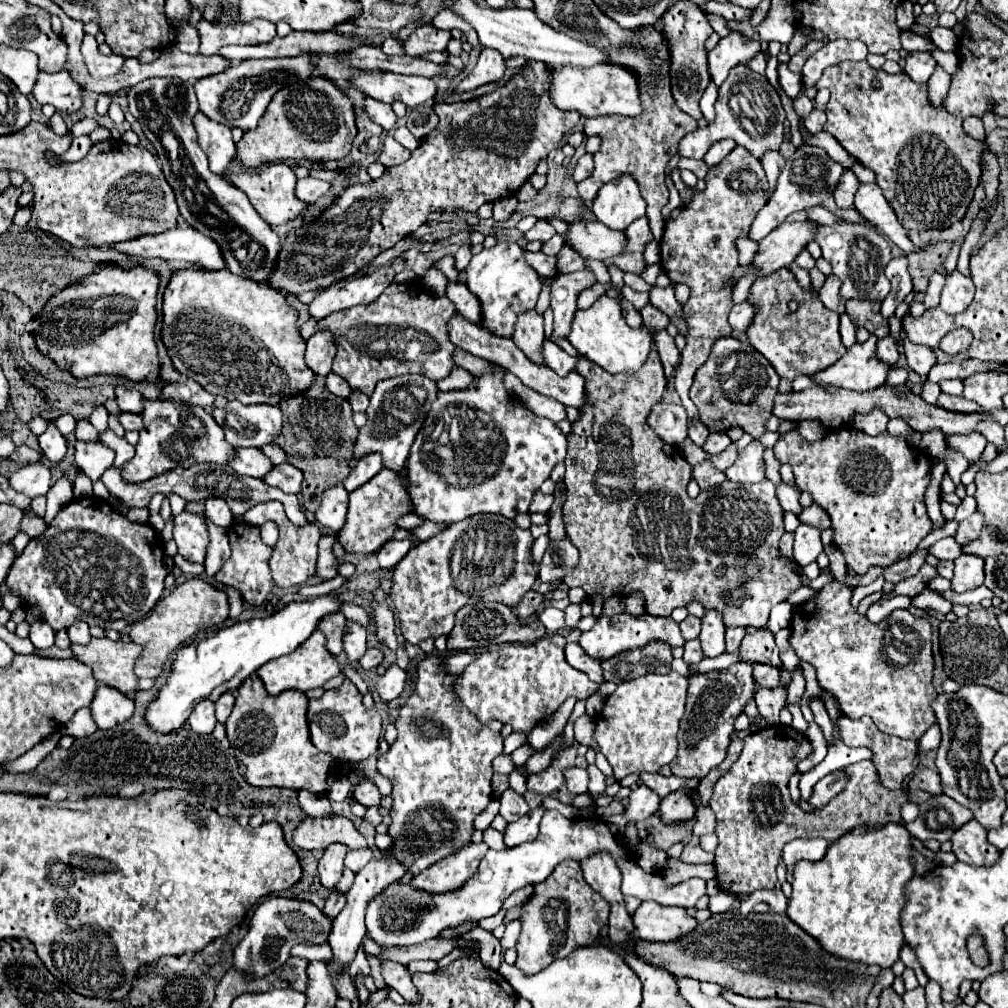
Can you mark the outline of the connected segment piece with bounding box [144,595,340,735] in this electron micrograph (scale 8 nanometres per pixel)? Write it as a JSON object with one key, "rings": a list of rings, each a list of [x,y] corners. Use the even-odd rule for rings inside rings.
{"rings":[[[330,595],[314,597],[310,601],[294,601],[276,615],[234,623],[232,627],[218,629],[216,633],[202,639],[196,637],[190,645],[182,647],[176,653],[166,683],[162,685],[160,693],[148,703],[144,715],[148,727],[162,735],[178,731],[202,699],[216,699],[226,691],[238,689],[246,677],[256,673],[258,667],[262,667],[270,659],[292,653],[318,627],[320,617],[336,613],[338,607],[340,601]]]}

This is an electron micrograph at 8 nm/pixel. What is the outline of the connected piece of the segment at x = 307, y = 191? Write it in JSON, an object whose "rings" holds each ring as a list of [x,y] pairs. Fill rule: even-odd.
{"rings":[[[304,177],[304,179],[298,179],[294,191],[296,191],[296,197],[300,201],[314,203],[316,199],[320,199],[322,195],[326,195],[330,191],[330,183],[318,181],[318,179],[312,179],[312,177]]]}

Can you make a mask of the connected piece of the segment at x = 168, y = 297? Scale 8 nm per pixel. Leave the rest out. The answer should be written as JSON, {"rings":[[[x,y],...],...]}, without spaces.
{"rings":[[[202,267],[174,271],[162,297],[162,341],[174,369],[200,383],[208,393],[222,395],[228,401],[238,399],[244,405],[280,405],[286,397],[302,393],[314,383],[316,375],[304,365],[304,341],[296,331],[296,319],[296,311],[280,291],[234,275],[226,267],[218,271]]]}

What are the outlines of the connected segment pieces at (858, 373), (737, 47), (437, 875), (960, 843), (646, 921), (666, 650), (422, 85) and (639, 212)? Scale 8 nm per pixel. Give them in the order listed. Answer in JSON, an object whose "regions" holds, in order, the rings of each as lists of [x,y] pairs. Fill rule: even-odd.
{"regions":[[[[870,337],[864,345],[852,345],[840,361],[820,373],[814,373],[810,379],[822,389],[840,387],[864,393],[884,385],[888,371],[888,365],[880,365],[880,361],[876,361],[876,337]]],[[[738,31],[720,39],[718,45],[708,51],[708,71],[714,85],[720,87],[732,67],[738,63],[748,63],[756,53],[760,53],[760,43],[756,39],[744,37]]],[[[470,843],[460,847],[456,853],[436,861],[422,873],[412,877],[412,885],[418,889],[428,889],[432,893],[444,893],[448,889],[458,889],[472,877],[486,855],[488,845],[486,843]]],[[[974,819],[958,827],[950,843],[952,843],[952,853],[960,861],[974,865],[974,867],[992,865],[996,857],[1000,857],[1000,851],[986,841],[986,829]]],[[[644,901],[632,913],[636,935],[646,941],[674,941],[690,933],[696,925],[694,917],[686,915],[682,907],[664,907],[656,901]]],[[[650,641],[644,647],[628,649],[602,661],[604,681],[620,683],[648,673],[668,673],[672,663],[672,647],[664,641]]],[[[364,71],[356,79],[352,79],[352,85],[382,103],[400,101],[408,109],[416,109],[418,105],[436,97],[436,83],[432,79],[398,75],[388,71]]],[[[624,175],[616,181],[606,183],[594,203],[592,203],[594,217],[604,223],[606,227],[614,231],[626,231],[626,227],[636,221],[638,217],[644,217],[646,203],[640,197],[640,189],[632,177]]]]}

